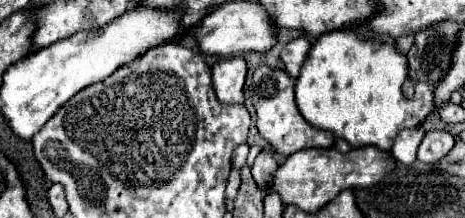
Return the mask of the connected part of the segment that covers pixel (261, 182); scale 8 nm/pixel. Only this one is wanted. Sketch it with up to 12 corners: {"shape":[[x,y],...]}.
{"shape":[[262,150],[252,166],[258,186],[268,190],[278,162]]}

